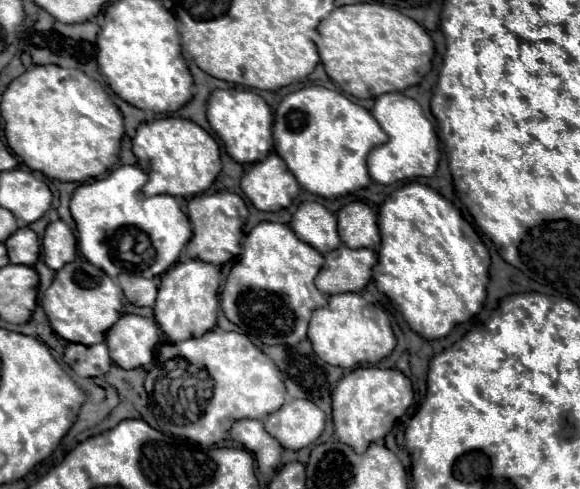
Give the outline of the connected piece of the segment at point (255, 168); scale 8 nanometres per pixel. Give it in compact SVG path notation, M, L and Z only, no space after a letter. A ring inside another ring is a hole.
M275 152L247 168L241 178L241 188L253 206L265 212L287 208L299 194L295 176L291 176L291 170L283 164L283 158Z

